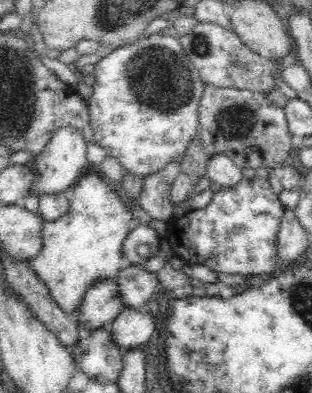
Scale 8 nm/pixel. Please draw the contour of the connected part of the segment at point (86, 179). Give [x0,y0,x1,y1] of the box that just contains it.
[29,166,135,315]

